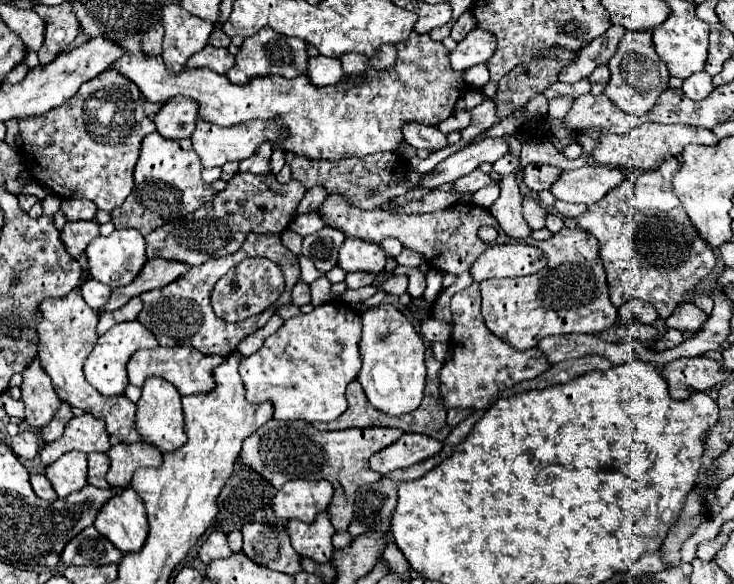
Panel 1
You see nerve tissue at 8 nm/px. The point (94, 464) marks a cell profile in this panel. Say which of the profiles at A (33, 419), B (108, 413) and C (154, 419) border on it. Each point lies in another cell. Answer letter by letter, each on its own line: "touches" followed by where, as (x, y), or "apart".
A: apart
B: apart
C: apart

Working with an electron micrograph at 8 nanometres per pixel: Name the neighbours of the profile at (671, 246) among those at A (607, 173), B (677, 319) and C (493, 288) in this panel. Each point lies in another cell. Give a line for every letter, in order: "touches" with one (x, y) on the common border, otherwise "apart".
A: touches (607, 193)
B: touches (674, 308)
C: touches (602, 264)

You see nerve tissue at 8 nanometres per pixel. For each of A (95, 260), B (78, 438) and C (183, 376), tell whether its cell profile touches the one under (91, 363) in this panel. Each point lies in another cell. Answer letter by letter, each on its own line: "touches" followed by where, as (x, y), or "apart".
A: apart
B: apart
C: touches (132, 356)

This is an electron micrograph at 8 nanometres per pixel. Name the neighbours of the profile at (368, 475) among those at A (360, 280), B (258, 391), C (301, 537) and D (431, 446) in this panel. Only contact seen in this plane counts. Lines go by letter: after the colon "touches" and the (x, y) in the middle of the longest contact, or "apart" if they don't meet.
A: apart
B: touches (292, 420)
C: touches (331, 521)
D: touches (377, 453)

